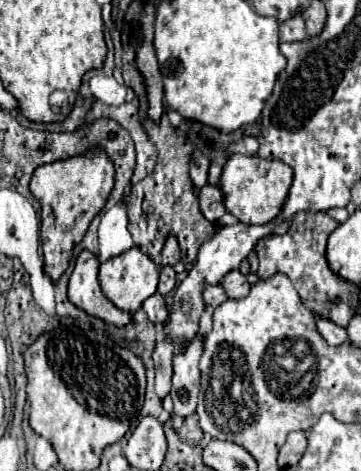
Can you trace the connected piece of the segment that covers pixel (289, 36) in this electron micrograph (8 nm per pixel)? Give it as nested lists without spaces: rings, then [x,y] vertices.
[[[294,16],[292,20],[280,24],[280,42],[294,42],[294,40],[306,40],[306,26],[302,16]]]

